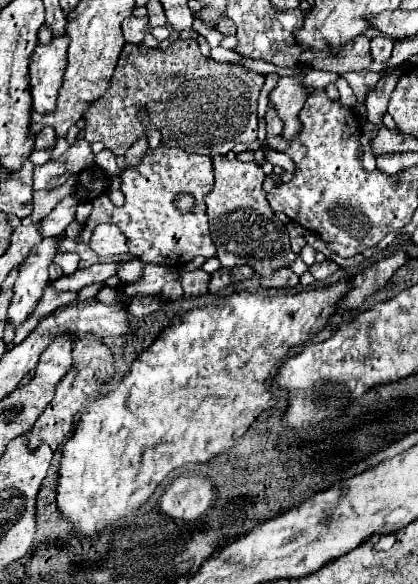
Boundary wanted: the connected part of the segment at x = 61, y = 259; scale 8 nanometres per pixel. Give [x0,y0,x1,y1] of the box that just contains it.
[54,253,80,273]

